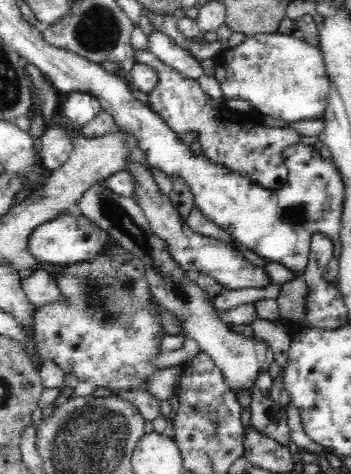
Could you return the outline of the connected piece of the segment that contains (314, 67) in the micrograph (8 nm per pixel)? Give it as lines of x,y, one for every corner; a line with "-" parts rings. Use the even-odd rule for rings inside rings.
275,31
247,36
240,45
225,50
217,58
216,69
212,75
219,82
224,97
245,99
249,101
252,111
263,116
271,115
275,119
283,119
289,123
321,117
328,104
330,81
321,50
311,47
309,43
294,37
292,33
282,34

